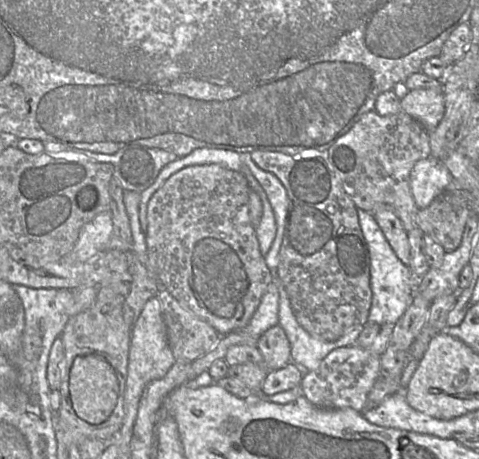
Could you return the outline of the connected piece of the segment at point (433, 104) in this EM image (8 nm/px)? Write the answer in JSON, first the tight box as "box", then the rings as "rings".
{"box":[400,89,444,131],"rings":[[[431,89],[408,90],[400,97],[402,112],[432,131],[444,114],[443,93]]]}

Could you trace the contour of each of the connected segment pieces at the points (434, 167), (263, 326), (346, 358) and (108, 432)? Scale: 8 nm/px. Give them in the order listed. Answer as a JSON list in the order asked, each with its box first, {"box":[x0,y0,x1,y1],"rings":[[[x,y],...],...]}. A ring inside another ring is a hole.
[{"box":[410,156,453,209],"rings":[[[432,156],[417,161],[410,172],[410,189],[420,209],[451,186],[453,182],[447,168]]]},{"box":[242,284,279,337],"rings":[[[270,284],[261,302],[247,326],[242,332],[259,337],[269,328],[279,325],[279,291],[276,285]]]},{"box":[300,346,381,411],"rings":[[[358,346],[333,349],[316,370],[304,372],[300,382],[302,396],[310,403],[325,409],[351,408],[364,411],[368,395],[372,390],[381,368],[381,355]]]},{"box":[67,353,126,440],"rings":[[[92,353],[92,354],[86,354],[86,355],[79,355],[75,357],[68,370],[67,387],[68,387],[68,392],[69,392],[69,397],[71,400],[72,407],[79,418],[81,418],[82,420],[90,424],[95,425],[95,427],[91,429],[91,431],[92,433],[96,433],[101,438],[101,440],[110,440],[116,434],[116,432],[118,432],[118,430],[120,429],[120,426],[122,425],[123,419],[124,419],[124,395],[125,395],[126,381],[124,382],[122,396],[119,396],[118,384],[119,384],[119,381],[116,380],[115,373],[112,372],[112,369],[109,366],[109,364],[98,354]]]}]

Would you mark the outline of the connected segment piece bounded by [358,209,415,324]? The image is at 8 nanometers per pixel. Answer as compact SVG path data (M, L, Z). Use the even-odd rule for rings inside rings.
M358 209L358 219L368 246L370 261L372 302L367 324L395 324L405 313L415 292L414 276L410 267L398 259L372 213Z

